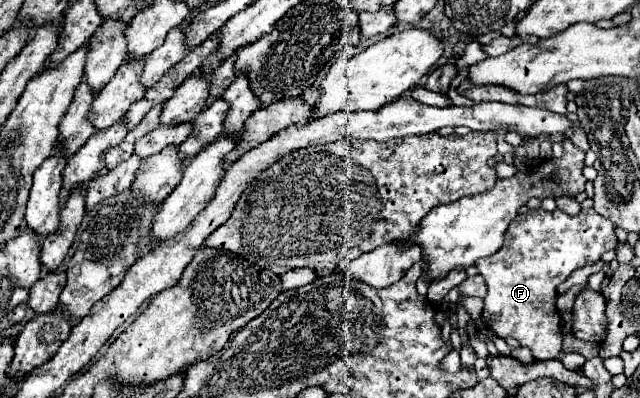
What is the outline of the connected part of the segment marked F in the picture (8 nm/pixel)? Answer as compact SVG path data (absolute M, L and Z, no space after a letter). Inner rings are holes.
M538 208L516 216L504 234L500 252L476 264L488 286L482 312L486 326L500 338L516 338L520 346L530 348L536 360L558 360L562 328L556 310L556 288L574 270L594 264L606 250L614 250L616 242L614 224L592 208L580 210L576 216L568 216L558 208L554 212Z

